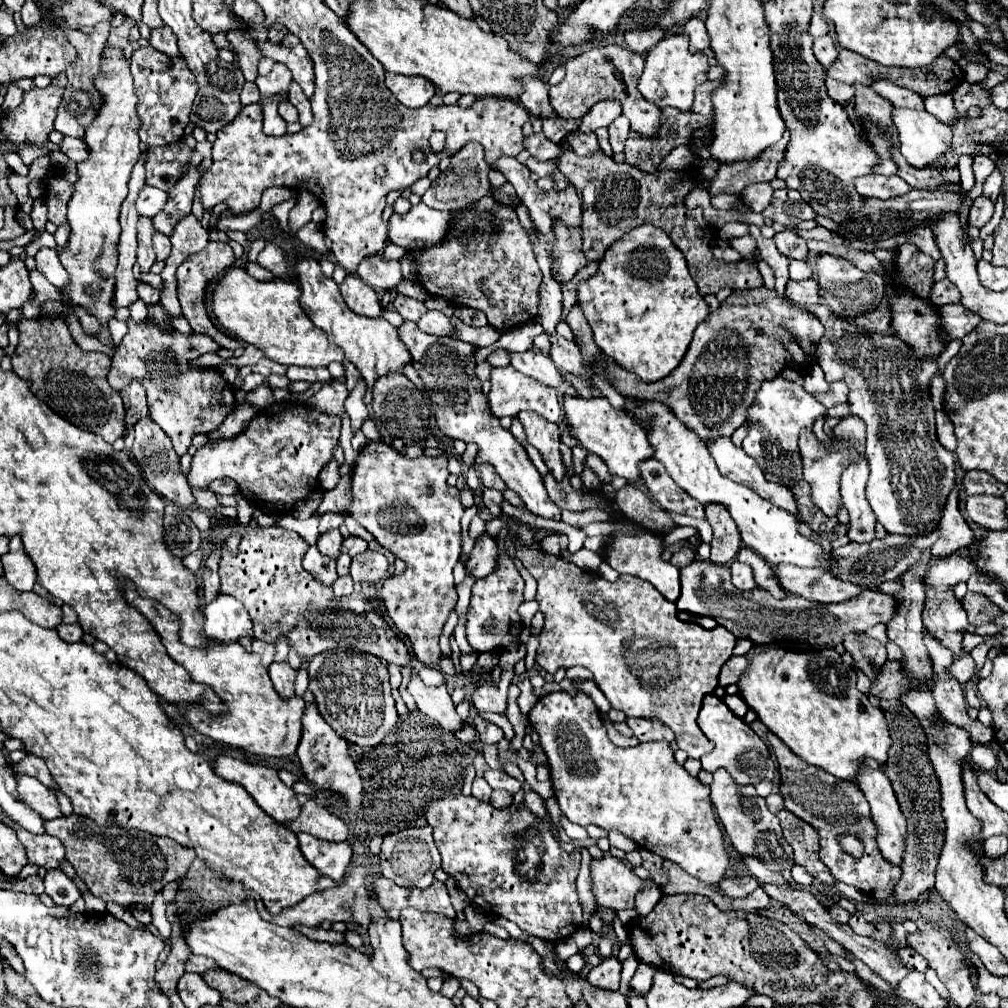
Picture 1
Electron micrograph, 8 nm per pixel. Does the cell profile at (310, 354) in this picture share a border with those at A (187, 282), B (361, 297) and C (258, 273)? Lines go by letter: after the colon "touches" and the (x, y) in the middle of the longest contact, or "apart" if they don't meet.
A: touches (231, 335)
B: apart
C: touches (256, 278)

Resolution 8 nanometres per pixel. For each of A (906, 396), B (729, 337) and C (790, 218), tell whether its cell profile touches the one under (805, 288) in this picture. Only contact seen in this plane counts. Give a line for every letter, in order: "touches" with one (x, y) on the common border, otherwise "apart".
A: touches (812, 305)
B: touches (798, 306)
C: apart

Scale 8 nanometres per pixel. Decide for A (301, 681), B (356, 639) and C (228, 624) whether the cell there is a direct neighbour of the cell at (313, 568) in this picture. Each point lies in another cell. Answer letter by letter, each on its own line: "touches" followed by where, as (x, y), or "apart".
A: apart
B: touches (309, 572)
C: apart

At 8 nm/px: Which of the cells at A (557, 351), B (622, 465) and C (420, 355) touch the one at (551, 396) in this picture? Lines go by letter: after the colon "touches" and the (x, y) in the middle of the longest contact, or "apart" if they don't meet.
A: apart
B: touches (561, 405)
C: touches (491, 409)

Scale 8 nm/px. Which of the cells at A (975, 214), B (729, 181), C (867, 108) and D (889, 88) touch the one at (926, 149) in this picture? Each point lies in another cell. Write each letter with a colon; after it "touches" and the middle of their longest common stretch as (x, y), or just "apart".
A: apart
B: apart
C: touches (894, 127)
D: touches (908, 107)

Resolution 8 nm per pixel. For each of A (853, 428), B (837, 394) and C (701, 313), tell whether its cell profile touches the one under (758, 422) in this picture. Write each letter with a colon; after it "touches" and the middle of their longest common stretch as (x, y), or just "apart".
A: touches (799, 449)
B: touches (819, 401)
C: apart

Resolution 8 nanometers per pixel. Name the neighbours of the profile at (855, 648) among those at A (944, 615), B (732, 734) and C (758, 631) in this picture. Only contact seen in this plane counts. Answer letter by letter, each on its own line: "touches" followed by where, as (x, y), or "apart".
A: apart
B: apart
C: touches (852, 632)

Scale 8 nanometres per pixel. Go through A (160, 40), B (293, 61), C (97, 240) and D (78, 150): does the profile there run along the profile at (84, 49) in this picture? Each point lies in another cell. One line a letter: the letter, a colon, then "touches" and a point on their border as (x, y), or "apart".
A: apart
B: apart
C: touches (97, 92)
D: touches (73, 136)

